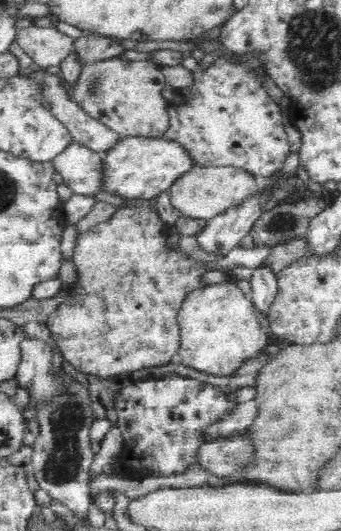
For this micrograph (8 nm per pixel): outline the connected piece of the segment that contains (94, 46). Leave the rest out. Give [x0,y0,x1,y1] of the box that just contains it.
[75,32,126,65]

